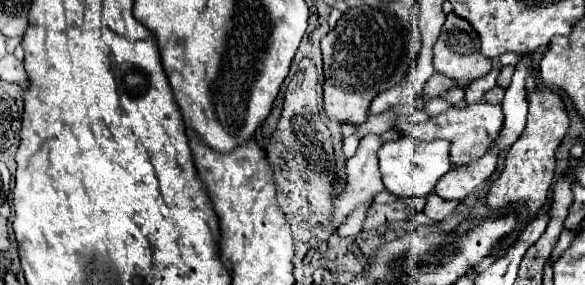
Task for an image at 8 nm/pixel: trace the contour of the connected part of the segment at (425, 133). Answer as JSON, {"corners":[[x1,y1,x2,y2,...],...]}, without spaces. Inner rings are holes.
{"corners":[[480,101,476,105,468,105,462,109,450,107,448,111,440,113,424,123,410,123,406,117,398,115,394,121,394,129,398,129,400,133,404,133,406,137,416,139,416,141,434,141,434,139,450,141,450,163,454,167,458,167,458,165,468,165,476,159,480,159,482,155,486,155,486,151,498,137,502,123,504,123,502,105,490,105,486,101]]}

